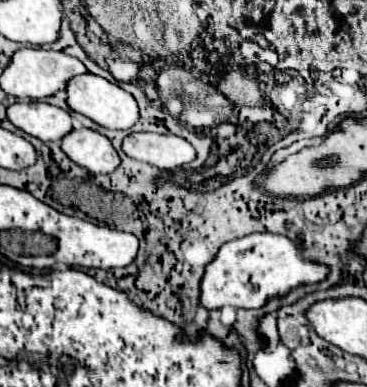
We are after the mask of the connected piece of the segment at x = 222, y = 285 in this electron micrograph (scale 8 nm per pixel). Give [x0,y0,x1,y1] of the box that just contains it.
[200,233,328,311]

